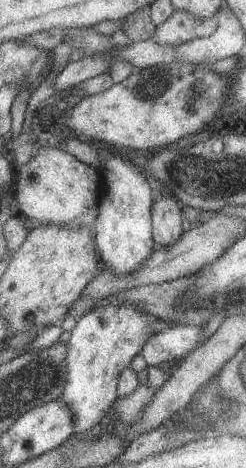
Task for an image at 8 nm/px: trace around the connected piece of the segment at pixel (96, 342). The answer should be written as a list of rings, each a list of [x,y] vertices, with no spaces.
[[[129,302],[97,306],[80,318],[66,342],[68,380],[59,398],[66,401],[74,415],[74,433],[84,432],[99,423],[116,400],[117,376],[139,354],[145,340],[159,330],[156,317]]]

